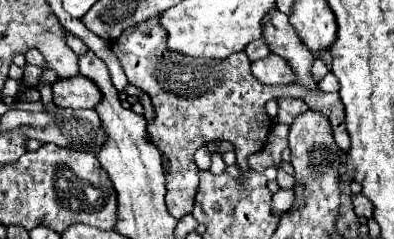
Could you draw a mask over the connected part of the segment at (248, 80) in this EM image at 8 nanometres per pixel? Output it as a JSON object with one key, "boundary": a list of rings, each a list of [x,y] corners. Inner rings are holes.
{"boundary":[[[158,17],[126,29],[116,41],[110,43],[110,49],[118,57],[128,83],[142,89],[152,99],[156,117],[148,123],[148,133],[154,145],[158,145],[162,155],[170,161],[170,171],[166,173],[166,205],[168,213],[176,219],[192,211],[194,191],[198,189],[198,167],[192,155],[198,147],[212,139],[230,141],[236,147],[236,165],[244,175],[250,171],[246,157],[264,147],[270,131],[272,121],[264,111],[264,103],[268,99],[278,99],[282,95],[302,97],[310,109],[328,117],[336,145],[342,151],[348,151],[350,147],[350,137],[344,127],[344,107],[338,93],[318,91],[318,95],[310,95],[308,91],[302,91],[302,87],[292,87],[292,83],[282,87],[262,85],[250,75],[250,61],[244,53],[234,53],[216,61],[170,55],[170,51],[166,51],[166,31],[160,27]]]}

